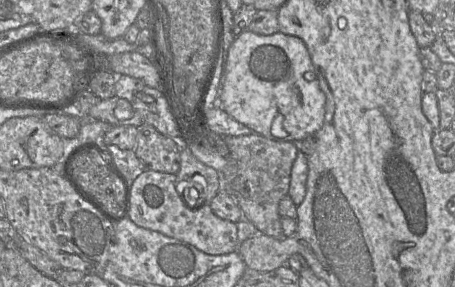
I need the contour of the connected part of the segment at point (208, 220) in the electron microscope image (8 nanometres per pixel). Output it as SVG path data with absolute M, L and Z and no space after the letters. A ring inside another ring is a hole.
M146 170L132 184L129 218L137 226L186 242L209 255L238 252L237 225L216 216L210 204L191 209L176 189L176 174Z

